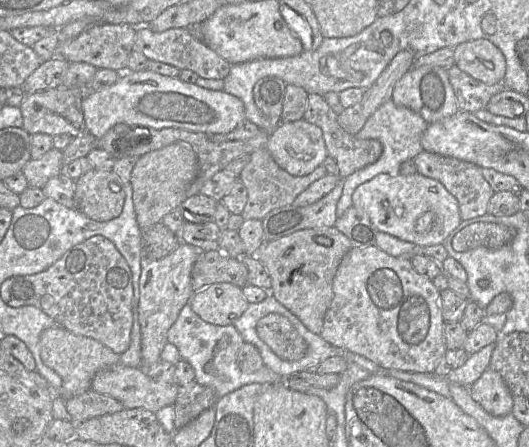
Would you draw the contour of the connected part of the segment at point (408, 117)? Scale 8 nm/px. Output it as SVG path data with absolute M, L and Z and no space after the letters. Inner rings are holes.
M392 99L386 100L367 119L363 128L354 135L359 140L375 139L382 144L382 154L373 164L368 165L343 179L343 189L337 203L336 216L341 217L348 208L352 206L352 194L361 184L371 180L379 174L396 176L399 174L400 165L407 160L414 159L423 151L421 138L428 126L428 123L412 110L396 105Z

